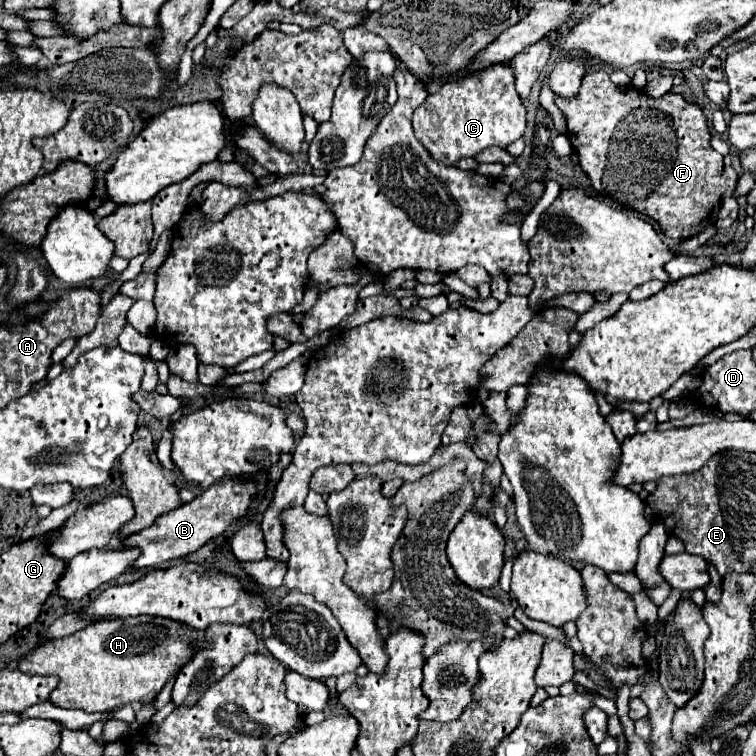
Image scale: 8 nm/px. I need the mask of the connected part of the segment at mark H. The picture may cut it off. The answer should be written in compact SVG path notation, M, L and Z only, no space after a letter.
M128 617L124 621L96 621L74 635L38 645L18 669L24 673L58 675L60 683L50 701L72 709L106 709L140 701L152 703L160 689L192 659L198 629L164 617Z

